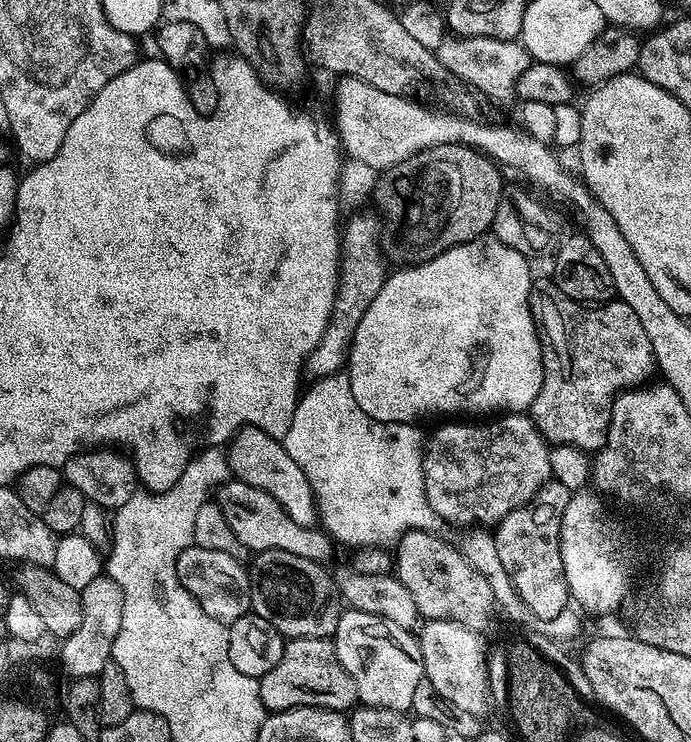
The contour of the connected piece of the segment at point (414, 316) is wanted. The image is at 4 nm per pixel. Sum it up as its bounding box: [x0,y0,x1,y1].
[346,234,544,424]

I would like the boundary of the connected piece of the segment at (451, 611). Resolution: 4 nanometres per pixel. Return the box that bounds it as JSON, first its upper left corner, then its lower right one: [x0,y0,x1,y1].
[394,530,498,633]

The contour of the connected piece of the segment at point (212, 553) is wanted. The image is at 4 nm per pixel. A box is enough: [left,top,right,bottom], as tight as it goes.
[174,546,252,622]

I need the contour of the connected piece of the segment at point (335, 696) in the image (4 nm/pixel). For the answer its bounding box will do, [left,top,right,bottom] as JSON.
[258,638,360,714]

